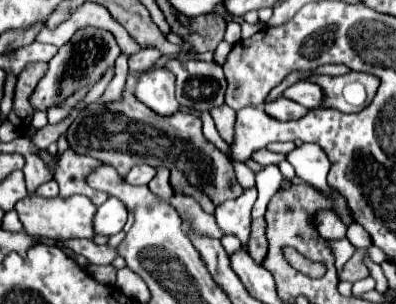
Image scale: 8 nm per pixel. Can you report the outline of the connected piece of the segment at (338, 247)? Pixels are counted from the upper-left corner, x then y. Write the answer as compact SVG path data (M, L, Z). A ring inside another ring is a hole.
M343 237L343 239L327 239L327 245L329 245L331 253L335 255L335 267L339 275L341 269L343 269L343 265L345 265L345 261L353 255L355 247L349 243L347 237Z

